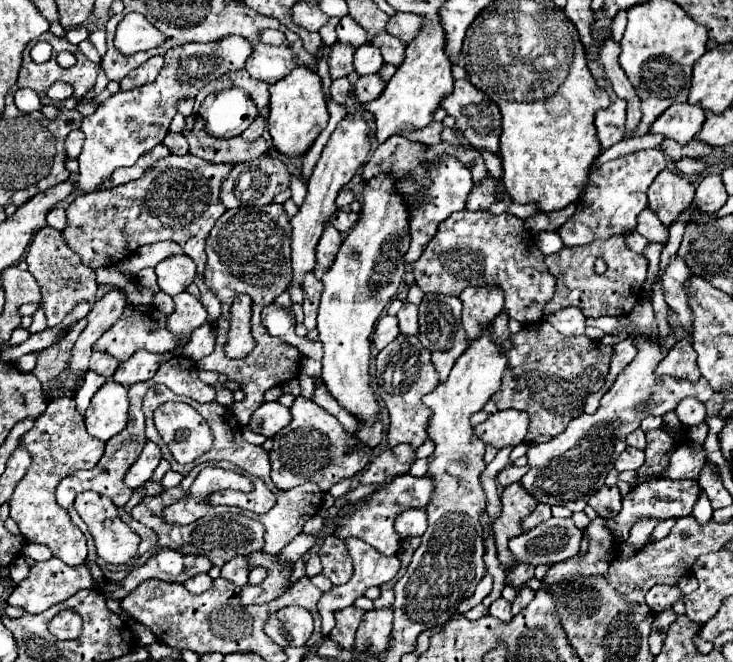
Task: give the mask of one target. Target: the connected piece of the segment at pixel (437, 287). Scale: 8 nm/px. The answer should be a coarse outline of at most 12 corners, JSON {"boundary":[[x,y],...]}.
{"boundary":[[460,210],[412,264],[422,292],[498,284],[542,320],[554,276],[524,222]]}

